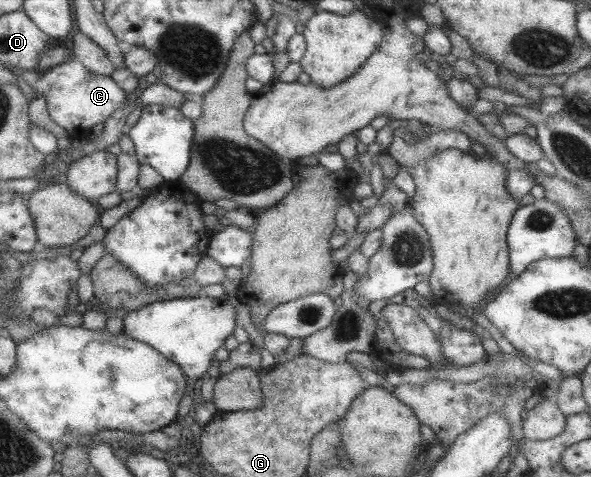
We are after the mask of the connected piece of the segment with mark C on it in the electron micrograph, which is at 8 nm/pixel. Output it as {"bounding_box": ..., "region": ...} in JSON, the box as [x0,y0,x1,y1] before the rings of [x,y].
{"bounding_box":[31,53,128,137],"region":[[[73,53],[64,62],[41,71],[37,81],[31,86],[35,90],[34,96],[46,97],[46,109],[50,118],[73,137],[87,137],[94,125],[104,122],[116,110],[122,110],[128,102],[126,91],[111,76],[90,72]]]}

